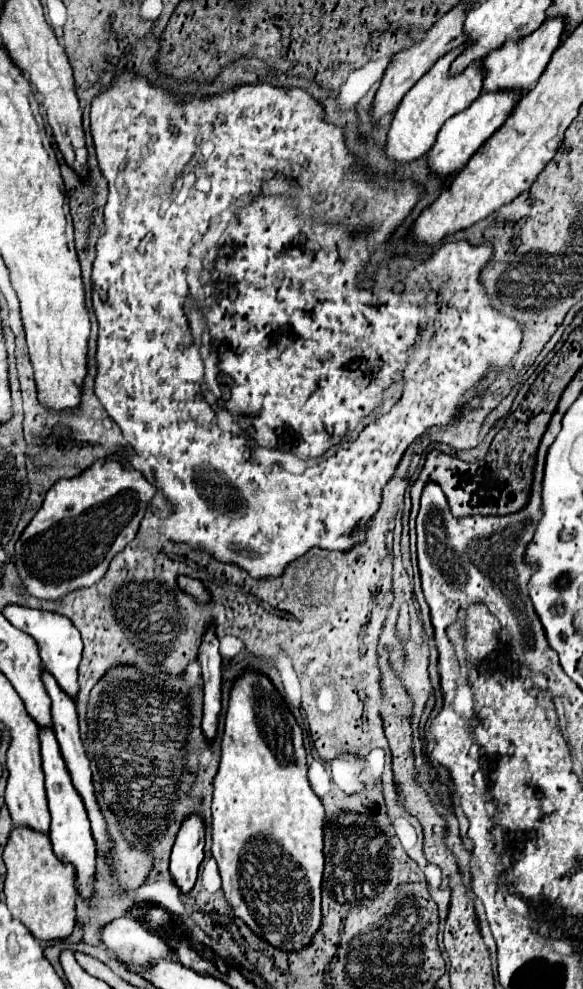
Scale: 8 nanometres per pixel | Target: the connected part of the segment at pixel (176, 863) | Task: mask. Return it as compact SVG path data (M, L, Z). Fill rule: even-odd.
M191 814L183 820L173 852L171 852L171 876L179 890L187 894L197 880L199 864L203 862L203 846L205 846L205 824L199 814Z

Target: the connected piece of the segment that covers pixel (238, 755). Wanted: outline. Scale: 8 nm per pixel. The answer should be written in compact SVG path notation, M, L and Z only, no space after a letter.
M247 672L231 690L225 734L221 740L221 764L213 786L211 854L219 866L225 900L233 908L235 916L271 946L287 954L307 948L321 928L325 812L307 780L301 728L267 676Z

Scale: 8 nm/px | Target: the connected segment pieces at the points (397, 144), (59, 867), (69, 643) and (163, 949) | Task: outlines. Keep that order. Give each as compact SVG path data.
M463 46L455 48L447 56L441 56L441 60L427 72L427 76L423 76L423 80L419 80L419 84L415 84L415 88L411 88L407 96L403 96L399 108L395 110L391 130L387 136L387 154L393 156L393 160L413 162L419 156L427 154L435 144L441 126L457 112L469 108L481 94L483 72L479 72L479 68L483 68L483 60L475 60L475 64L471 64L471 68L465 68L461 76L451 76L449 66L459 52L463 52Z
M15 828L3 852L7 866L5 898L11 914L27 926L39 940L63 940L75 928L75 870L71 864L61 864L51 850L51 840L29 828Z
M9 604L3 610L3 616L7 616L7 620L11 620L11 624L15 624L19 630L33 636L33 640L39 644L39 654L41 654L41 660L43 660L43 668L57 680L59 688L63 688L63 692L67 696L77 700L77 694L79 694L77 666L79 666L79 660L81 660L83 644L81 644L79 630L73 626L73 622L67 620L65 616L61 616L61 614L31 610L31 608L15 606L15 604Z
M123 916L107 924L101 932L103 948L123 958L125 962L133 960L139 964L147 964L153 958L169 958L167 944L163 940L151 936L135 918Z

